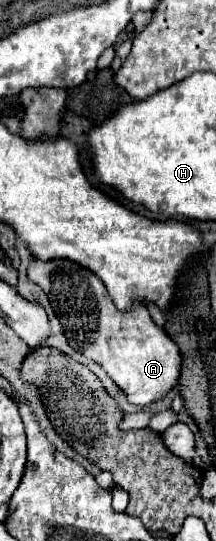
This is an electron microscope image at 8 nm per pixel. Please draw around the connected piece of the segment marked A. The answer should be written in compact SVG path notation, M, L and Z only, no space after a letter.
M39 261L29 265L29 279L43 287L51 307L63 327L67 343L101 365L113 383L125 393L133 405L149 405L163 399L177 387L181 373L181 355L175 341L153 323L147 307L135 305L131 311L121 313L99 277L87 269L79 269L73 261Z

